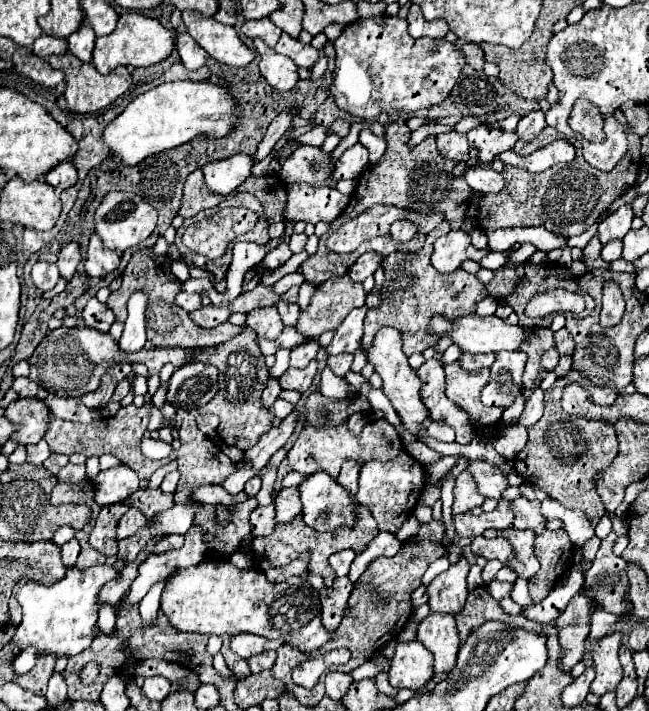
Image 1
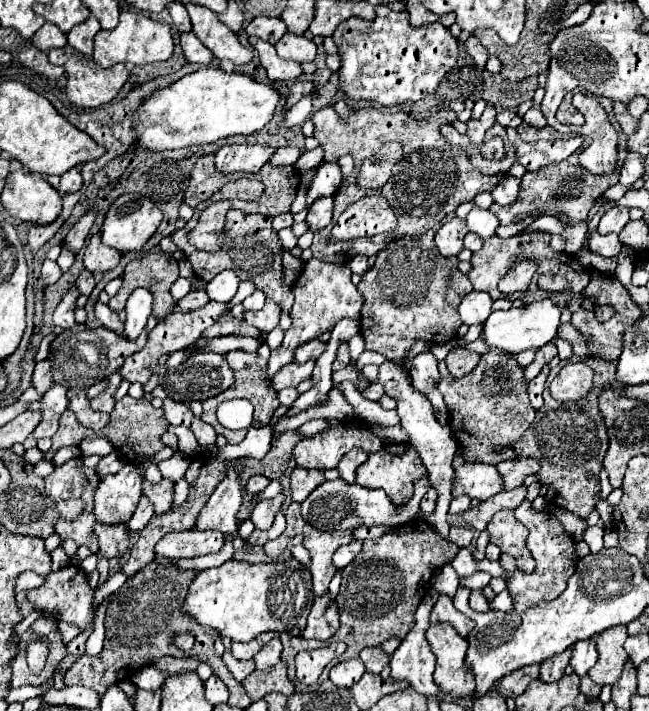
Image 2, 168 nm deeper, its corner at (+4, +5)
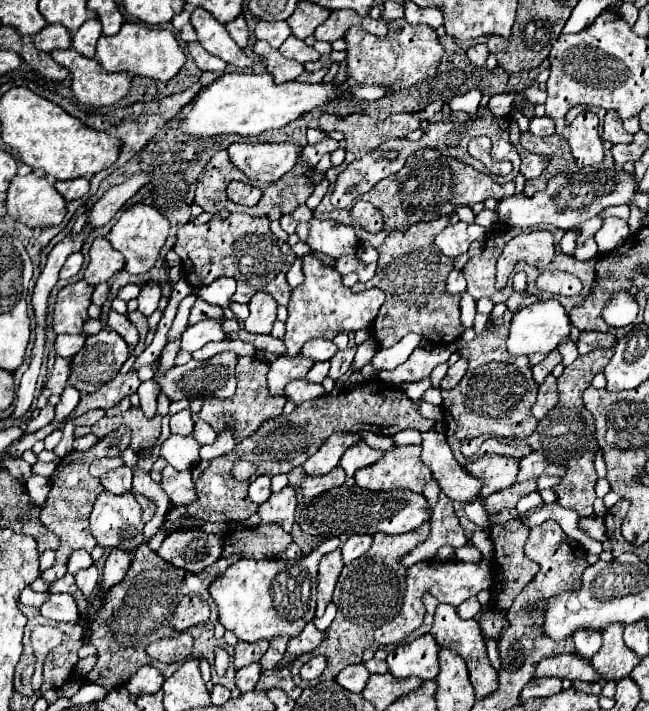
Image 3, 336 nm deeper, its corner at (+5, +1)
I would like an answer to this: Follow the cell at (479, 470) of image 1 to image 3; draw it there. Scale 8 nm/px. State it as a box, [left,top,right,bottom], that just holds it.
[517,451,565,481]

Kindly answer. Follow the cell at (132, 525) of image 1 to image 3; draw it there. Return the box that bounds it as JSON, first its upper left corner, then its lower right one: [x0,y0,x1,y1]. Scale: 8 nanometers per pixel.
[135,493,155,523]

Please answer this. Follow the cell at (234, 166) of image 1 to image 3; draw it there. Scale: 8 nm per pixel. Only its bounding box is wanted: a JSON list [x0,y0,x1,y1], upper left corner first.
[229,143,301,181]

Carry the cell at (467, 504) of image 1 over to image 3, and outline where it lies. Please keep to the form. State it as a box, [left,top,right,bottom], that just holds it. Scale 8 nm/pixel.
[465,455,519,499]

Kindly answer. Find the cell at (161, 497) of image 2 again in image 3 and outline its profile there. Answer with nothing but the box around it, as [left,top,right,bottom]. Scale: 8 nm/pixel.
[161,465,197,505]

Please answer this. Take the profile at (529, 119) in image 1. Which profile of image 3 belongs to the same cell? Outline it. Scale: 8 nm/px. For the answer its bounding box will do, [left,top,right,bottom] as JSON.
[529,117,555,137]

